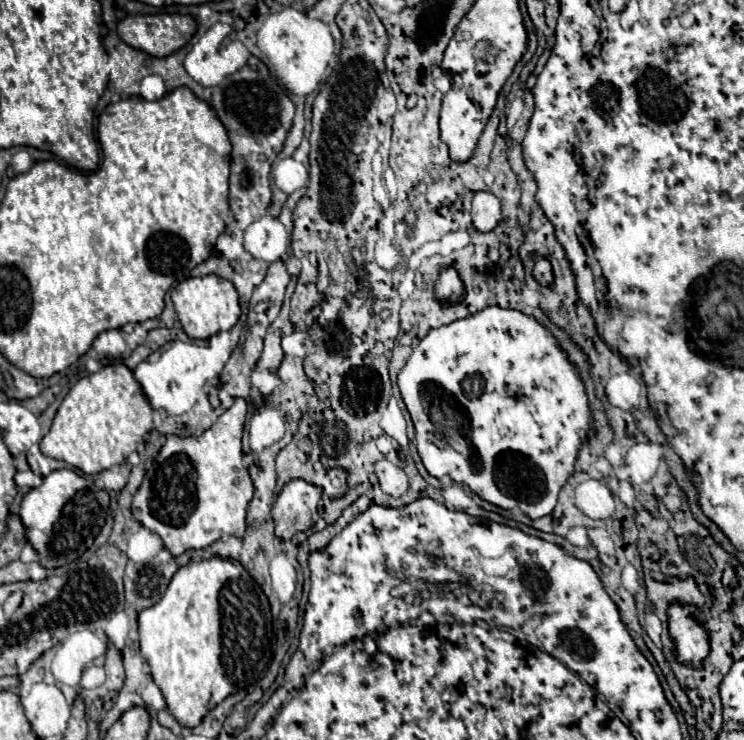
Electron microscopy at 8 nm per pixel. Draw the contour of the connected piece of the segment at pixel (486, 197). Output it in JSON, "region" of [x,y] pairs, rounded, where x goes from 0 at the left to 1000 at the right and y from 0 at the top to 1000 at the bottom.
{"region":[[[641,259],[636,265],[636,281],[633,281],[636,305],[644,314],[660,314],[671,297],[673,297],[673,276],[660,259]]]}

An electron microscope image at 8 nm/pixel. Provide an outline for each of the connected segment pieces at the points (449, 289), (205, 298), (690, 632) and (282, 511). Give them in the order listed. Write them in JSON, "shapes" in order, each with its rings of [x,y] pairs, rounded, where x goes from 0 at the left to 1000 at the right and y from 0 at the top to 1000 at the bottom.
{"shapes":[[[[606,359],[593,362],[593,368],[585,378],[585,386],[582,386],[582,400],[595,414],[609,414],[609,411],[622,408],[625,389],[622,389],[622,378],[617,376],[612,362],[606,362]]],[[[286,370],[270,373],[270,376],[251,376],[241,381],[230,392],[230,405],[235,411],[235,422],[249,451],[259,459],[276,459],[276,457],[284,457],[289,449],[310,446],[319,438],[324,424],[316,386],[308,378],[300,378]]],[[[902,819],[899,824],[899,857],[907,865],[907,881],[913,895],[923,897],[940,897],[950,881],[953,881],[953,859],[948,854],[948,849],[934,841],[929,832],[918,830],[918,827],[929,827],[923,819]]],[[[388,649],[375,665],[364,697],[370,705],[370,722],[378,730],[388,730],[397,719],[410,719],[426,705],[426,681],[434,659],[410,649]]]]}

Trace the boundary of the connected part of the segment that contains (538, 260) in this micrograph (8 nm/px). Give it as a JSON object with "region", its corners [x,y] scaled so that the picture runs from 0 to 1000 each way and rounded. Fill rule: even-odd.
{"region":[[[716,343],[716,376],[719,376],[727,386],[741,386],[743,368],[741,368],[741,357],[738,357],[735,349]]]}

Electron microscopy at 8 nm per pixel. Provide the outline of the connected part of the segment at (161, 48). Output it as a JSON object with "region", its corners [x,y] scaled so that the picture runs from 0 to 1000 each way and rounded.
{"region":[[[246,19],[171,22],[160,30],[157,46],[173,62],[219,78],[249,62],[265,41],[265,30]]]}

